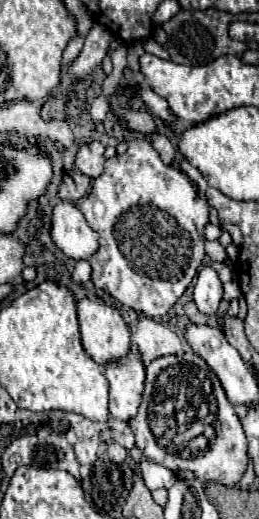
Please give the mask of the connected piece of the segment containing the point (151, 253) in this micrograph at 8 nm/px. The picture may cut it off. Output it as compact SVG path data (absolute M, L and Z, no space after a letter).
M131 139L129 149L123 155L107 159L105 173L93 181L93 189L79 203L79 211L85 215L91 229L99 233L99 249L89 259L95 287L137 313L147 317L165 317L193 283L205 257L203 227L209 223L209 203L203 199L197 201L197 191L193 189L191 179L179 169L163 165L159 153L147 139Z

